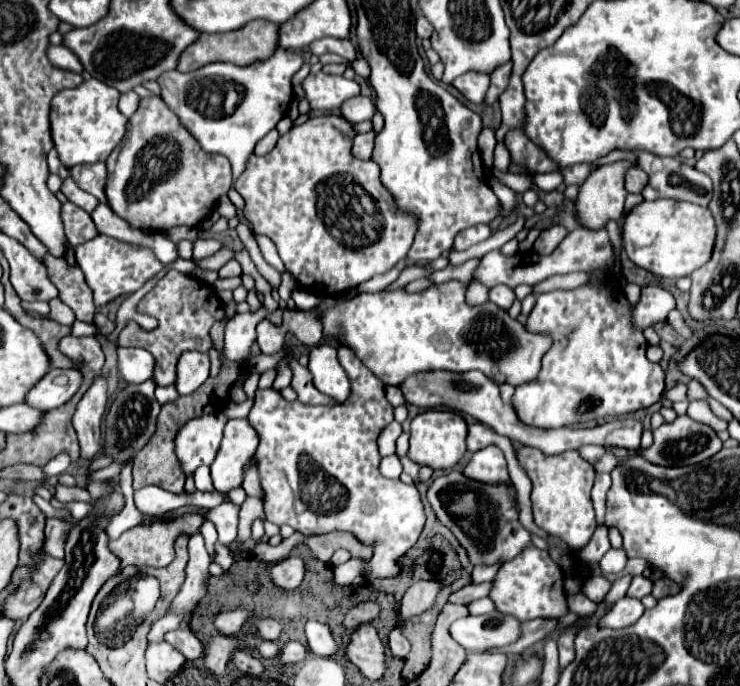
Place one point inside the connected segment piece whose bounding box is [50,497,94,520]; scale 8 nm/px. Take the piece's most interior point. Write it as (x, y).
(79, 510)

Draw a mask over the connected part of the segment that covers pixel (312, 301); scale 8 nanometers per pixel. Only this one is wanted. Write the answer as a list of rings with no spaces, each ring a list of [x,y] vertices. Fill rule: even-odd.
[[[296,287],[292,291],[292,299],[296,301],[298,309],[314,309],[314,307],[318,307],[322,303],[320,295],[316,295],[316,293],[312,293],[312,291],[304,289],[304,287]]]

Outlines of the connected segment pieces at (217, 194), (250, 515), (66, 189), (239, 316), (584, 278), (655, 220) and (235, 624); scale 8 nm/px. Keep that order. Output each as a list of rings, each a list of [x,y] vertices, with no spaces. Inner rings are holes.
[[[148,97],[140,101],[138,111],[130,117],[126,125],[126,139],[110,153],[106,159],[108,179],[106,179],[106,197],[116,215],[128,221],[134,229],[152,229],[166,232],[174,225],[196,227],[216,205],[216,201],[228,193],[232,187],[232,169],[226,157],[218,153],[204,153],[198,141],[188,135],[188,129],[180,125],[180,119],[164,105],[162,97]],[[158,139],[158,149],[144,149],[150,141]]]
[[[248,497],[242,507],[240,507],[240,521],[238,521],[238,529],[250,529],[250,523],[258,517],[264,517],[262,511],[262,501],[258,501],[256,497]]]
[[[66,177],[66,179],[64,179],[62,193],[68,197],[68,201],[72,201],[72,203],[78,205],[78,207],[82,207],[86,213],[90,213],[92,207],[96,207],[96,203],[98,203],[98,199],[96,199],[94,195],[90,195],[90,193],[82,191],[72,177]]]
[[[262,305],[258,311],[236,313],[226,325],[226,341],[224,341],[224,355],[230,361],[246,361],[250,355],[250,347],[256,341],[256,325],[268,319],[272,325],[282,325],[282,309],[266,311]]]
[[[570,273],[570,275],[554,275],[554,277],[548,277],[546,281],[534,285],[534,291],[536,295],[540,293],[548,293],[548,291],[556,291],[556,289],[576,289],[584,283],[590,281],[590,275],[586,273]]]
[[[674,199],[638,203],[626,213],[622,225],[622,243],[628,259],[658,277],[670,279],[686,277],[702,267],[712,255],[714,235],[716,227],[708,207]]]
[[[236,609],[236,611],[226,611],[216,617],[216,629],[230,629],[230,635],[236,635],[242,629],[242,623],[248,619],[248,611]]]

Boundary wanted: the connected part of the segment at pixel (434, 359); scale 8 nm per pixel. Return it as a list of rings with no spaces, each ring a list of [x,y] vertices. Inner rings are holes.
[[[450,281],[438,287],[430,287],[420,293],[406,293],[404,289],[380,291],[380,293],[358,293],[356,297],[335,304],[320,311],[322,339],[336,343],[354,351],[354,355],[384,383],[400,385],[406,375],[424,369],[448,369],[448,371],[470,371],[480,369],[494,381],[502,383],[528,383],[540,371],[540,359],[550,349],[552,337],[528,333],[508,311],[498,309],[494,303],[480,307],[468,307],[464,301],[466,285],[460,281]]]

